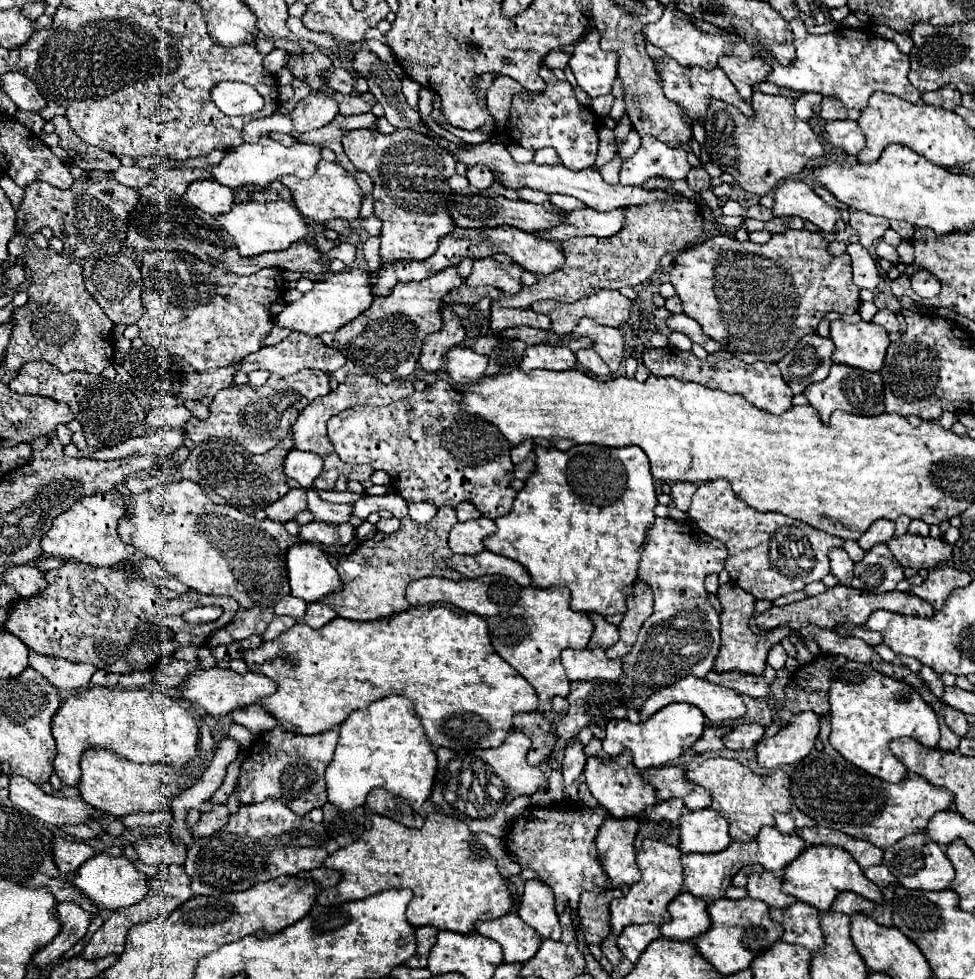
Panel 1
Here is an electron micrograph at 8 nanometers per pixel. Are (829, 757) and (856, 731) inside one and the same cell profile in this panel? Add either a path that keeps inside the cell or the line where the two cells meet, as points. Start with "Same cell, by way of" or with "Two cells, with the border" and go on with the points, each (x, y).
Two cells, with the border (828, 741), (843, 758), (855, 764), (857, 768), (863, 769), (867, 774), (885, 780), (885, 782), (897, 783), (906, 779), (908, 775)

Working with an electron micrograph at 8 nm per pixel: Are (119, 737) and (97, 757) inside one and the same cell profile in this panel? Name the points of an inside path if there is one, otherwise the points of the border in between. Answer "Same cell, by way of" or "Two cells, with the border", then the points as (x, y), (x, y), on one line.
Two cells, with the border (77, 787), (81, 777), (81, 756), (90, 747), (106, 748), (119, 756), (124, 756), (130, 761), (139, 764), (167, 765)

